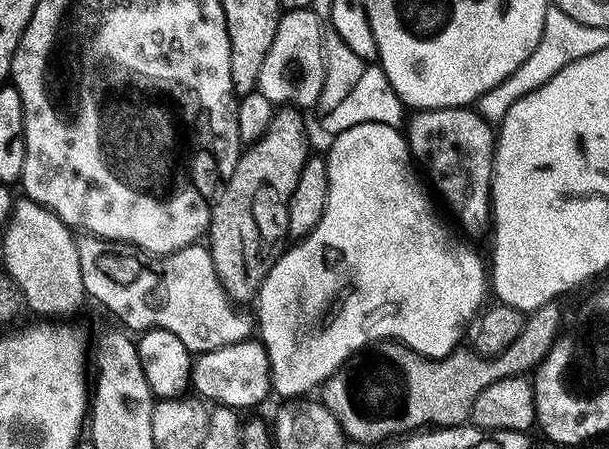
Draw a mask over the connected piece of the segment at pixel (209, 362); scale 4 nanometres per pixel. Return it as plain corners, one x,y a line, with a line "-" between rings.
249,338
218,350
201,352
192,361
191,387
195,395
205,401
225,404
237,410
252,408
272,392
268,350
259,339

